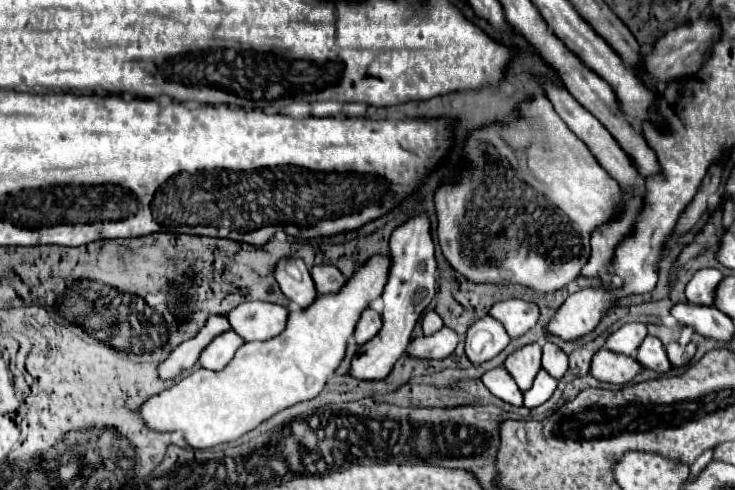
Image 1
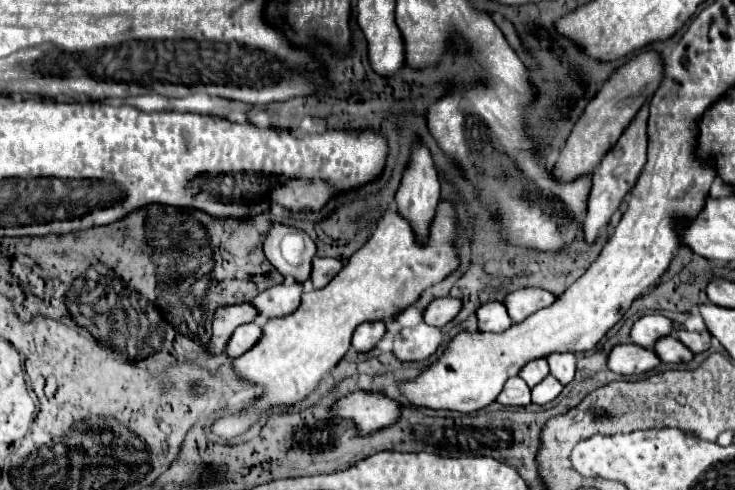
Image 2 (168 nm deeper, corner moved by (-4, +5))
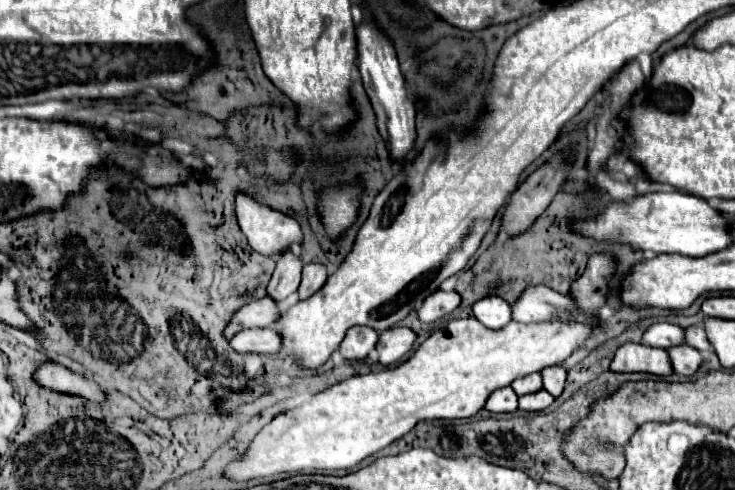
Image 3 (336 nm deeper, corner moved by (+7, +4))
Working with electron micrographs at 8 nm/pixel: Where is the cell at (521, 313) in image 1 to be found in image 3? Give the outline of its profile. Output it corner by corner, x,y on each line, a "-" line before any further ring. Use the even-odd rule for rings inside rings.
532,286
532,290
526,290
524,298
520,298
516,306
512,306
512,320
516,322
550,322
554,318
588,324
594,330
602,328
600,318
588,312
580,312
572,298
556,294
554,290
548,290
548,286

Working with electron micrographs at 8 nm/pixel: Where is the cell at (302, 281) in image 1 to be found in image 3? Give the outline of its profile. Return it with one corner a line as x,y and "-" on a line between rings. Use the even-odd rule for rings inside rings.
244,192
236,194
236,218
238,218
238,224
240,224
242,232
246,234
250,246
254,250
258,250
260,254
272,256
272,254
278,254
280,250
290,248
294,242
302,242
300,224
292,216
278,212
266,204
260,204
258,200
254,200
252,196
248,196

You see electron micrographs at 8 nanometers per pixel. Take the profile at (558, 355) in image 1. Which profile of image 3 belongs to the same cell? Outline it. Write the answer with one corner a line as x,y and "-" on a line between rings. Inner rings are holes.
548,366
542,372
544,378
544,390
548,390
554,398
558,398
564,390
564,382
566,382
566,370
562,366

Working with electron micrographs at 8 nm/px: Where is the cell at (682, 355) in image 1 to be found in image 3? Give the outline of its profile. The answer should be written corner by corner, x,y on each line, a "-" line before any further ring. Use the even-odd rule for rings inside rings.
690,326
690,328
686,330
686,342
688,342
692,348
700,350
702,354
706,354
706,352
712,350
712,346
710,346
710,342
708,342
708,338
706,338
706,332
704,332
704,328
700,328
700,326

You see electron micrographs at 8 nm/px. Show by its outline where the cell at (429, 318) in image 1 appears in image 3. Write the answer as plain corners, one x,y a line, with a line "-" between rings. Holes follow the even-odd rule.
436,290
434,294
430,294
422,308
418,310
418,318
420,322
434,322
446,314
450,314
454,308
458,308
460,304
460,294
454,290

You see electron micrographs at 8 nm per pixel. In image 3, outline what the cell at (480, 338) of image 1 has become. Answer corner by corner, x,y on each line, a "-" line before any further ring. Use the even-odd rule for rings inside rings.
488,296
478,300
474,306
474,316
488,328
502,328
512,320
510,304
504,298

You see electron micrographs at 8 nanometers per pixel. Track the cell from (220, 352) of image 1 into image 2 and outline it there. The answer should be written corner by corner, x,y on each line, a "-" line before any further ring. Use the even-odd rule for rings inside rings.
257,323
241,325
239,329
235,329
231,339
227,341
225,353
229,355
229,359
235,359
235,357
243,355
247,349
251,349
251,345
255,345
255,341
259,341
259,337
261,337
261,327

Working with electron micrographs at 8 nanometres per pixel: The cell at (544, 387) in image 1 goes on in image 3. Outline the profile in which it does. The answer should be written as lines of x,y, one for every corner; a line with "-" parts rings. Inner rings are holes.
540,390
536,394
520,398
518,402
520,402
518,408
524,410
524,412
542,412
542,410
546,410
554,402
554,398
546,390

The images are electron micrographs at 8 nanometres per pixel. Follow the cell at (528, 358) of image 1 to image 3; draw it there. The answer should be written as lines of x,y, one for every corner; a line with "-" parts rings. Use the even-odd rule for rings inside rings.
538,372
534,374
528,374
524,378
518,378
516,382
512,382
512,390
518,394
518,396
524,396
524,394
534,394
542,388
542,376

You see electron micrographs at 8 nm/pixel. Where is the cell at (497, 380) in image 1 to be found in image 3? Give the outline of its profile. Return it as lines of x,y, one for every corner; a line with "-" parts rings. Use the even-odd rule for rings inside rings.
510,386
508,388
500,388
500,390
490,394
490,398
488,398
484,408
488,412
494,412
494,414
514,412
514,410
518,410
518,396
516,396
516,392

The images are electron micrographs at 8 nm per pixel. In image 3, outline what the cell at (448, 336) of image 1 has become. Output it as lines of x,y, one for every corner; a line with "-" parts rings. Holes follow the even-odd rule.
392,326
392,330
384,330
378,338
378,344
376,344
380,364
382,366
392,366
398,360
402,360
404,354
410,352
414,340
416,340
416,334
410,328

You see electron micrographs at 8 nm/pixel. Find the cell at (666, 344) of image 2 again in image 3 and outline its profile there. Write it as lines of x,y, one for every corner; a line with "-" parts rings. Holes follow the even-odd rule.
674,346
672,350
668,350
668,354
672,360
674,372
682,376
692,376
704,362
702,354
692,346

